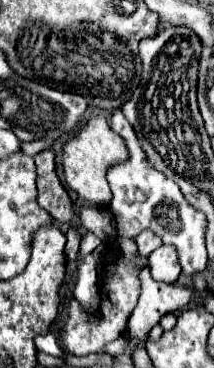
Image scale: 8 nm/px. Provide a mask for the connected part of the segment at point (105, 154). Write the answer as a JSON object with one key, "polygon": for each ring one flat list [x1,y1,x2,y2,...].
{"polygon":[[91,115,81,129,77,131,77,135,63,147,63,175,65,175,65,183,69,189,73,189,79,197,83,197,85,201,89,201,95,207,105,207,111,203,111,189,105,177,105,171,109,165,125,161,127,159,127,147,123,143,123,139,113,133,113,129,109,127,107,119,101,115]]}

